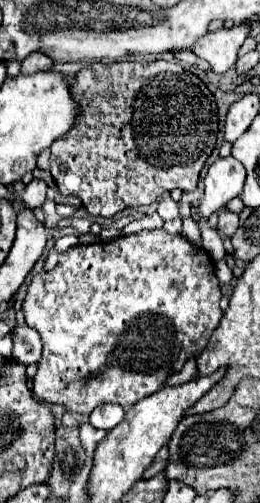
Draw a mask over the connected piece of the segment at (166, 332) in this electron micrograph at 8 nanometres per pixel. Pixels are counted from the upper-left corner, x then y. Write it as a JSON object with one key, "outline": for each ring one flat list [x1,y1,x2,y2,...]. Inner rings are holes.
{"outline":[[165,229,139,231,139,233,133,233,133,235,121,235,121,237,113,239,113,241,97,241,97,243,91,243,91,245,75,245,75,247,71,247,71,249,67,249,67,251,59,253,59,263,57,263,51,271,41,269,41,271,33,277,33,281,29,283,29,289,27,289,27,297,25,297,25,301,23,301,23,313,25,313,25,321,27,321,27,325,29,325,29,327,35,327,35,329,39,331,41,339,43,339,43,357,39,359,39,363,37,363,37,373,35,373,35,377,33,377,33,383,35,383,33,393,35,393,41,401,45,401,45,403,59,403,59,405,67,407,67,409,69,409,69,411,73,411,73,413,85,413,85,415,89,415,89,413,91,413,97,405,103,405,103,403,117,403,117,405,121,405,123,409,129,409,129,407,131,407,133,403,137,403,139,399,145,399,145,397,149,397,151,393,159,391,159,389,163,387,163,383,167,381,167,377,169,377,169,375,179,373,179,371,183,369,183,365,185,365,185,361,187,361,187,359,195,357,197,353,201,353,201,351,205,349,205,345,207,345,207,341,209,341,209,335,215,331,215,327,217,327,217,323,221,321,221,315,223,315,223,311,219,309,219,299,221,299,219,279,215,277,215,269,213,269,211,257,209,257,203,249,195,249,195,247,193,247,193,245,191,245,191,243,189,243,183,235,169,235]]}

